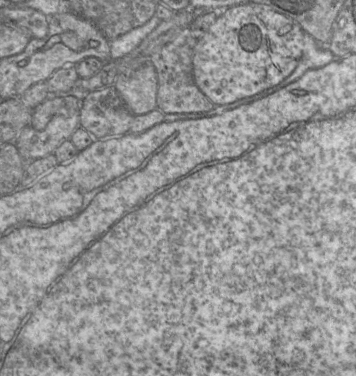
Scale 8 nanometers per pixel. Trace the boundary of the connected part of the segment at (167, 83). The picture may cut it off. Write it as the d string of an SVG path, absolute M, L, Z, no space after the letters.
M185 28L150 56L158 78L157 109L164 114L204 112L215 107L194 82L193 53L197 41L190 28Z

